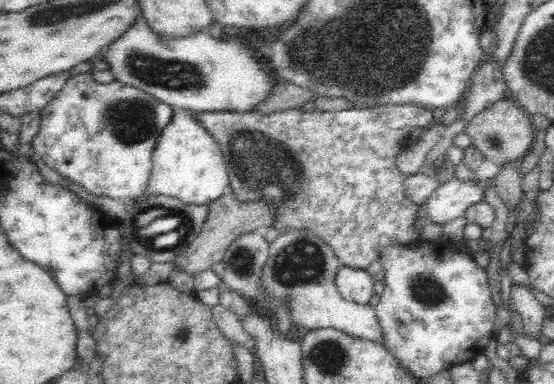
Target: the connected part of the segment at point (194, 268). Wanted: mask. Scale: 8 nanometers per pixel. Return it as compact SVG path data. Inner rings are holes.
M227 186L220 197L209 203L207 208L209 208L207 219L205 219L205 223L195 239L187 245L185 251L177 253L171 261L167 261L172 263L174 270L194 276L197 272L212 269L212 265L222 259L233 239L257 229L266 230L271 227L277 213L277 206L272 207L272 204L267 200L238 200L231 191L231 186ZM273 208L275 208L275 211L273 211Z

